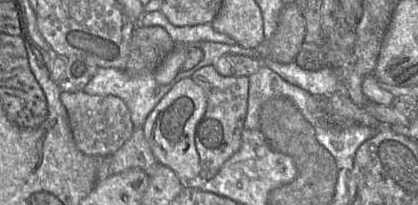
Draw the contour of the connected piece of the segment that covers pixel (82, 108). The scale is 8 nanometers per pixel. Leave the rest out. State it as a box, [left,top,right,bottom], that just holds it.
[60,92,135,157]

